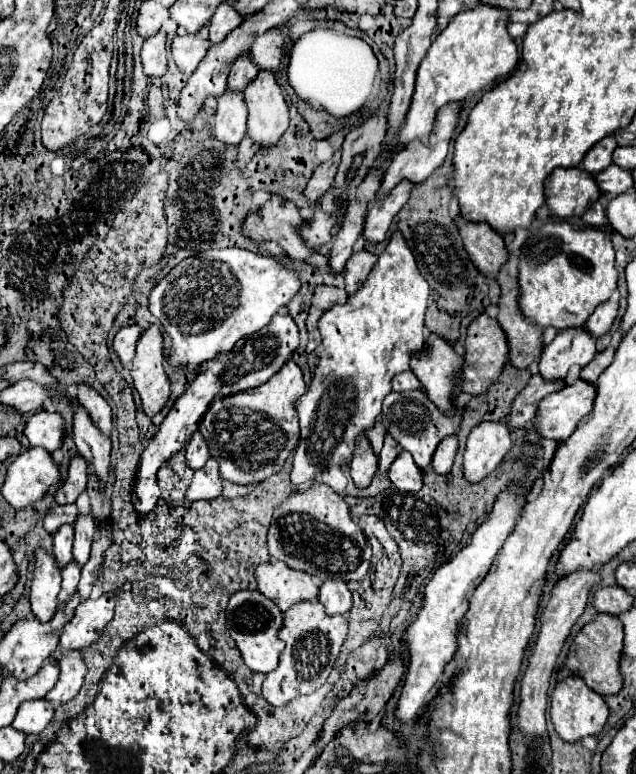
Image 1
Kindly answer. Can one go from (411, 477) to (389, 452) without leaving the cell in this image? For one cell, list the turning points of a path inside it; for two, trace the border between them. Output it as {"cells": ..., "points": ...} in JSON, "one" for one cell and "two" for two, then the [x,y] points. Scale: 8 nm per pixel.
{"cells":"two","points":[[387,475],[387,472],[389,471],[389,468],[391,467],[393,460],[395,460],[395,458],[397,458],[397,456],[403,451]]}

